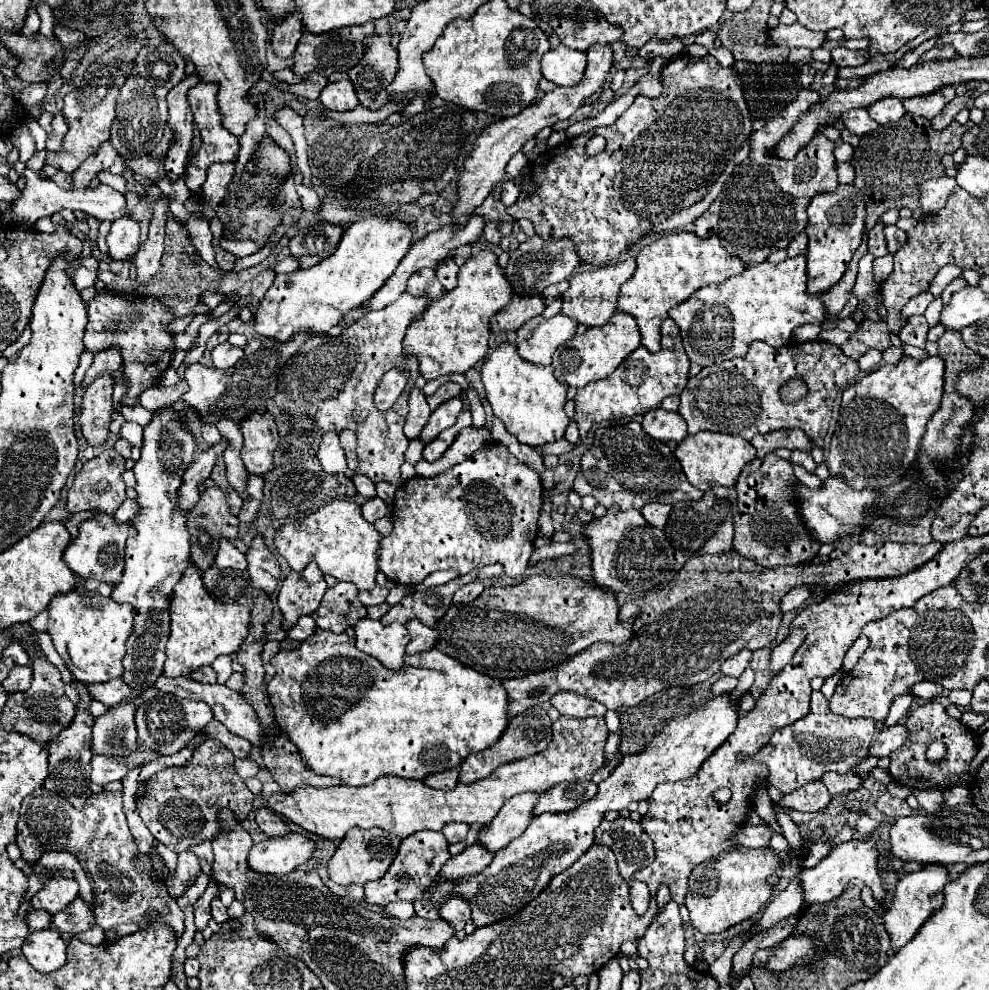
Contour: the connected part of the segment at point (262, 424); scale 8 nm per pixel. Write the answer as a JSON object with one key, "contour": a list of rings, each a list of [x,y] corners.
{"contour":[[[255,415],[253,419],[241,423],[241,431],[245,439],[241,451],[245,469],[251,475],[267,475],[275,467],[273,453],[279,445],[279,433],[273,415]]]}

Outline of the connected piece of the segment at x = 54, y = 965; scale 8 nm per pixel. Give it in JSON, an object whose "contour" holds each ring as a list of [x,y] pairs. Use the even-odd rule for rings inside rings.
{"contour":[[[43,929],[37,933],[31,933],[23,947],[23,955],[33,965],[33,969],[41,973],[53,973],[59,967],[63,967],[67,955],[65,955],[65,941],[61,939],[59,931]]]}

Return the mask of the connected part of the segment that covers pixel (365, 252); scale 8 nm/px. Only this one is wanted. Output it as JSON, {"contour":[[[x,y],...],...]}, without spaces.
{"contour":[[[371,215],[345,229],[337,251],[311,269],[275,275],[271,289],[255,311],[255,333],[275,341],[289,341],[297,333],[323,335],[345,313],[367,303],[393,275],[411,247],[411,227],[393,215]]]}

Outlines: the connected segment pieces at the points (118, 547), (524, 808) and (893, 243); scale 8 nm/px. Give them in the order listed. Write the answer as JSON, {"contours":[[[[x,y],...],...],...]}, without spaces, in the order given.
{"contours":[[[[99,513],[95,519],[91,521],[83,521],[79,527],[79,537],[73,539],[65,551],[63,551],[63,561],[67,563],[67,567],[77,573],[83,579],[97,579],[97,581],[105,581],[111,585],[117,585],[121,581],[123,575],[123,551],[125,551],[125,541],[135,535],[133,527],[129,527],[127,523],[117,525],[113,515],[105,515]]],[[[521,793],[511,797],[495,815],[491,825],[479,833],[477,839],[481,839],[491,851],[499,851],[501,847],[517,839],[519,835],[523,835],[527,823],[533,819],[537,799],[539,793]]],[[[887,225],[885,227],[885,239],[887,239],[887,245],[889,245],[889,251],[895,253],[903,243],[905,243],[905,233],[897,227],[897,225]]]]}

